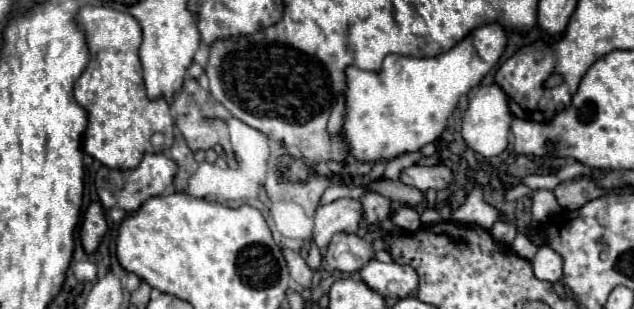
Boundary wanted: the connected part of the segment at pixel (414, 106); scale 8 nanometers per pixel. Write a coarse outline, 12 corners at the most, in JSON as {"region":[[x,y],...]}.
{"region":[[509,31],[347,69],[343,135],[359,161],[435,143]]}

